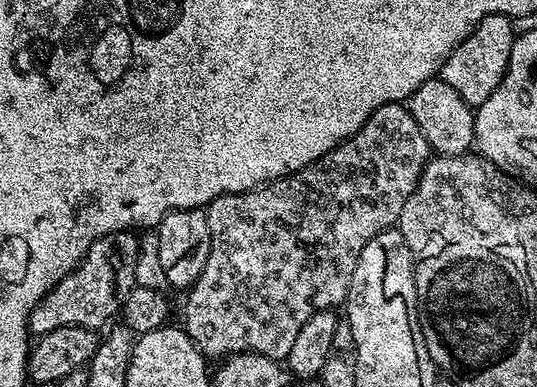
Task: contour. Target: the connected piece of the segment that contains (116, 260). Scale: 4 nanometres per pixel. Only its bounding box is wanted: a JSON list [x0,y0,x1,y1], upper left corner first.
[28,230,140,337]

